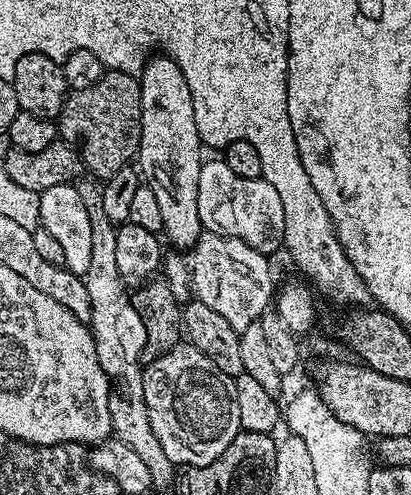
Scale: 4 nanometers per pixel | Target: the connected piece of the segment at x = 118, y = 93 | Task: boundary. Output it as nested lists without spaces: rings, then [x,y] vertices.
[[[107,70],[95,84],[67,94],[56,120],[58,133],[61,142],[77,151],[83,168],[95,180],[111,179],[137,156],[142,132],[141,92],[142,84],[135,76]]]

